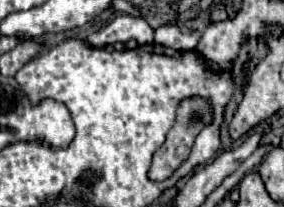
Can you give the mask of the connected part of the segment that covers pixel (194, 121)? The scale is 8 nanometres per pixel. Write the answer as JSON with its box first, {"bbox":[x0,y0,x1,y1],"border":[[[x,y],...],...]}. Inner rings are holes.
{"bbox":[151,98,211,180],"border":[[[187,98],[177,108],[177,120],[163,146],[153,154],[151,180],[169,178],[189,156],[197,132],[211,120],[211,110],[203,98]]]}

